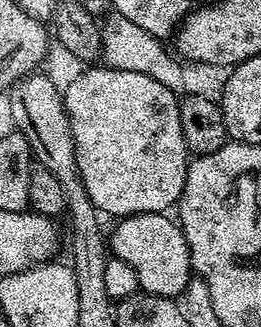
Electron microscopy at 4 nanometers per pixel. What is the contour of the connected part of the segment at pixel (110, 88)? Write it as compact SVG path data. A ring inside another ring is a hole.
M88 67L85 73L80 73L72 82L68 85L68 90L65 88L63 90L62 96L64 98L64 106L68 112L68 118L70 119L70 131L74 135L74 151L76 152L76 162L78 163L78 171L82 175L82 183L86 187L86 195L91 199L97 207L97 210L101 214L109 213L112 216L112 219L119 219L121 217L129 217L135 213L163 213L165 211L171 210L179 202L182 191L184 190L184 184L188 178L188 166L190 164L190 154L188 148L186 147L186 139L182 139L182 119L180 118L180 103L177 97L177 94L172 93L170 88L163 86L162 83L158 83L157 80L150 78L149 75L138 74L136 71L124 71L111 69L109 67L101 67L102 69L92 69L96 67Z

